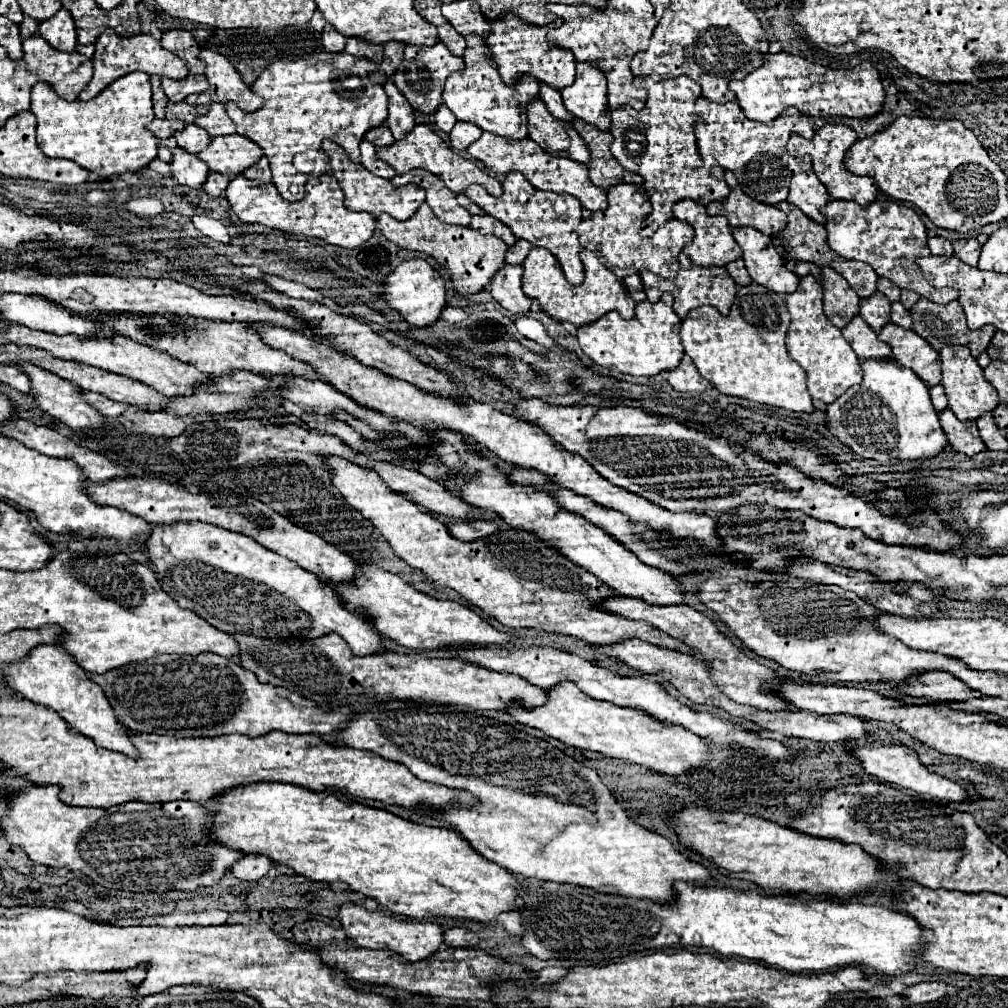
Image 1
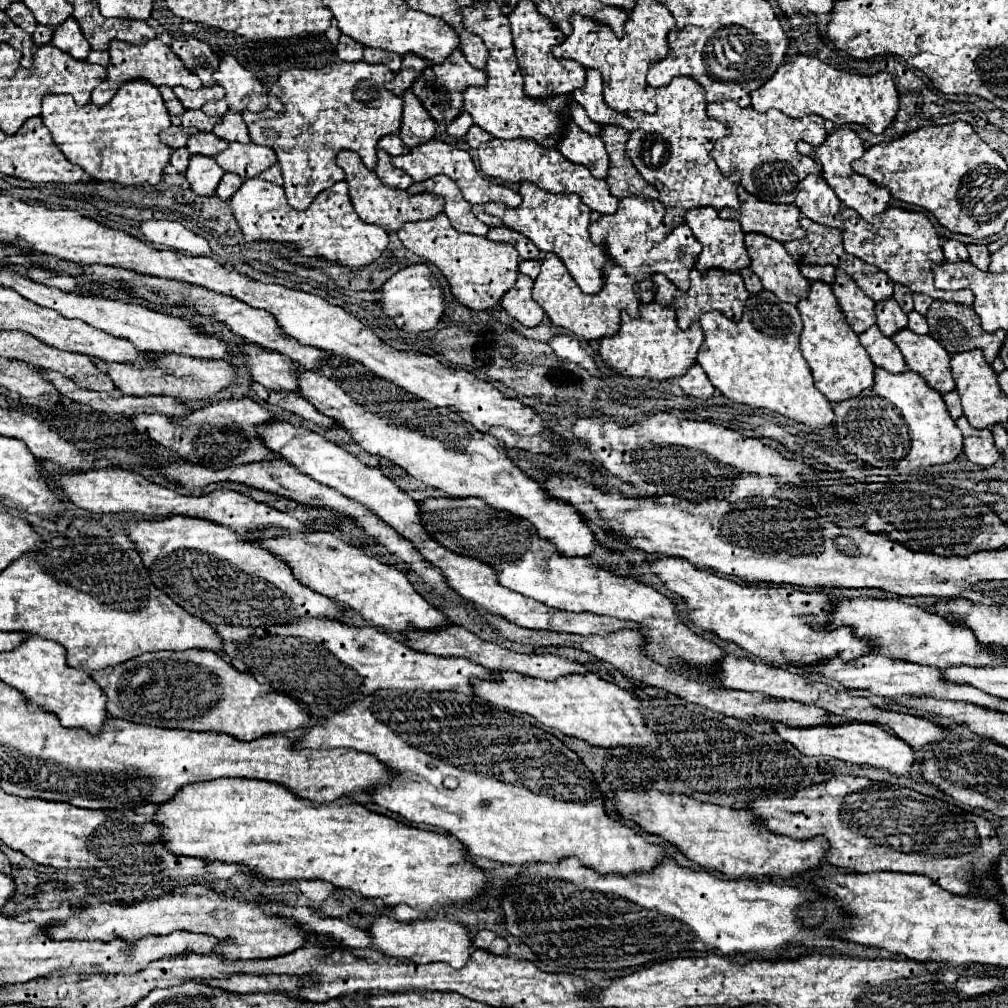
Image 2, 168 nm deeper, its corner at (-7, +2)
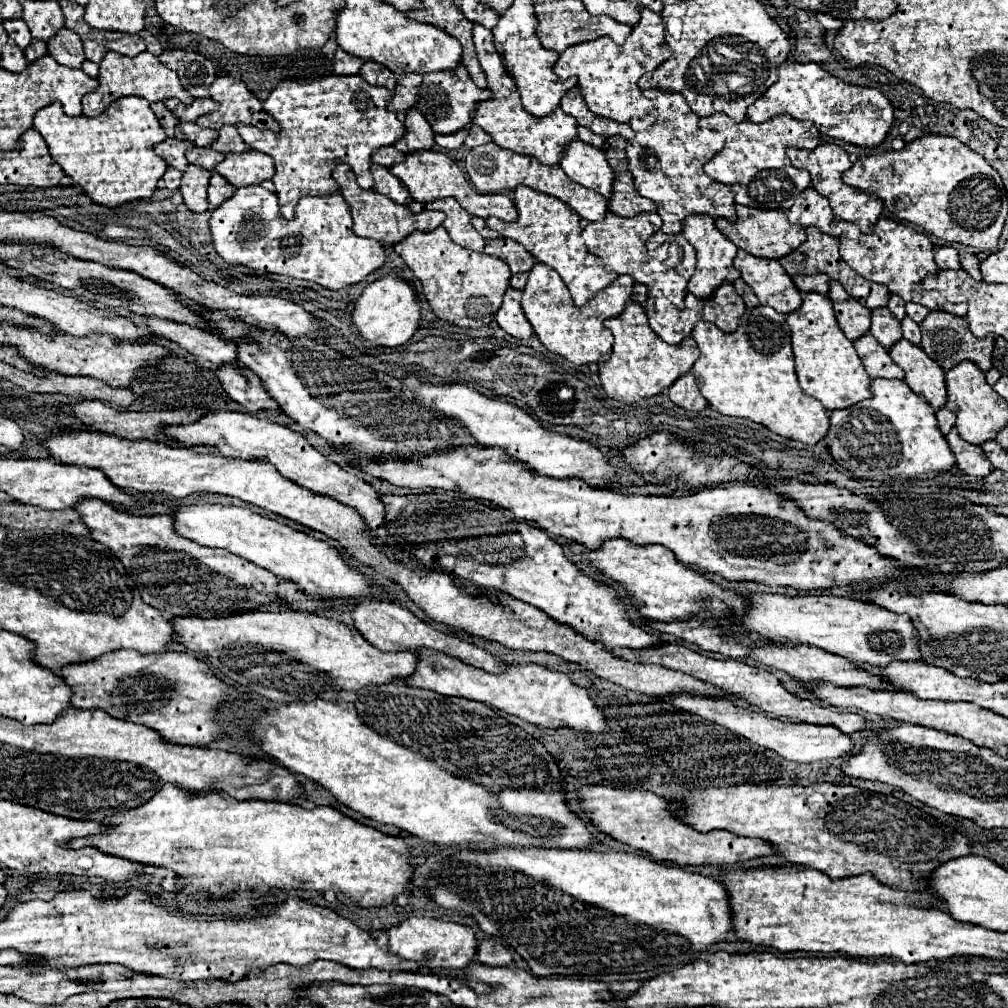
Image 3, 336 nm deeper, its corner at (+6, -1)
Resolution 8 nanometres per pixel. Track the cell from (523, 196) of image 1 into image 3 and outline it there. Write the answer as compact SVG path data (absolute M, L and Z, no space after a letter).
M520 185L514 189L514 205L518 219L514 223L504 223L502 237L522 243L536 261L550 265L562 277L578 307L586 305L588 299L592 299L598 291L616 279L616 273L608 273L602 265L602 259L584 247L584 241L580 237L580 217L564 201Z

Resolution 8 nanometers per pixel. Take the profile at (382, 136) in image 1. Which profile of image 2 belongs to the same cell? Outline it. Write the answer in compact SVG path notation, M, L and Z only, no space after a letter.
M389 134L389 136L385 136L385 138L379 142L379 148L385 150L387 154L391 154L391 156L401 156L401 154L405 154L405 152L411 150L409 146L403 144L403 140L401 140L397 134Z

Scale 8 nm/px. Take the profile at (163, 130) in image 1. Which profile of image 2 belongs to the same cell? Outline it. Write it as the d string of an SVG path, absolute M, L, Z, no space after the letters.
M171 126L167 130L161 132L161 142L167 144L169 148L183 148L189 140L189 136L193 136L197 130L191 130L191 128L183 128L183 126Z

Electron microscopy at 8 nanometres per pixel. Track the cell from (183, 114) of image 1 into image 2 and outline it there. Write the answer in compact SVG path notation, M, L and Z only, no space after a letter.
M187 110L181 120L185 128L197 128L201 132L213 132L213 124L217 124L213 116L207 116L201 110Z

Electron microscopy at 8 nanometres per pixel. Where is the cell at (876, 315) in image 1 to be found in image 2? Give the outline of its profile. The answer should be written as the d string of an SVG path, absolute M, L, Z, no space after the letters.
M893 298L881 300L877 304L877 326L887 338L891 338L899 330L907 328L907 314L899 308L899 304Z

